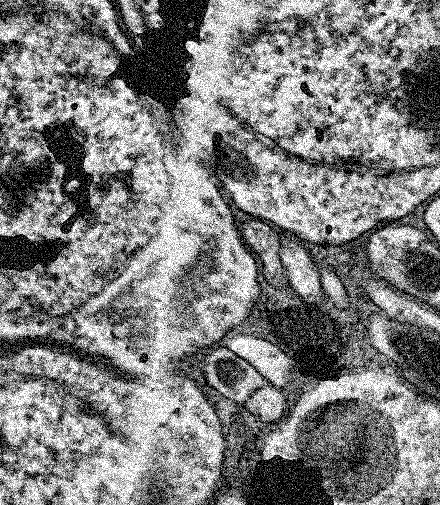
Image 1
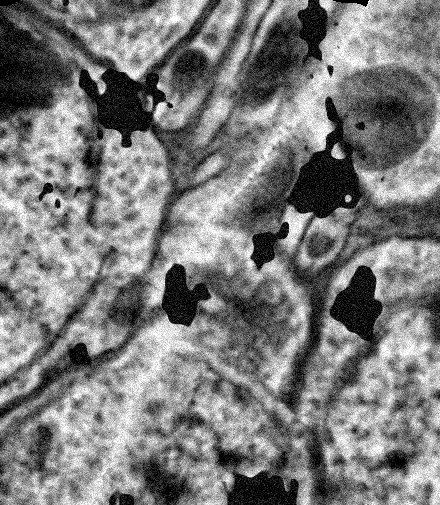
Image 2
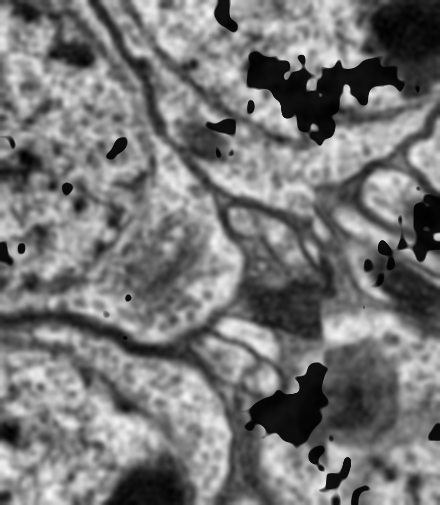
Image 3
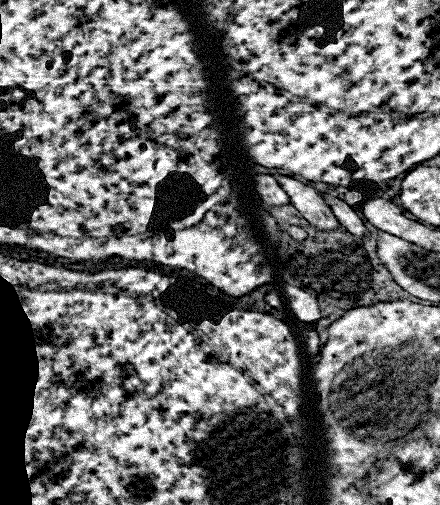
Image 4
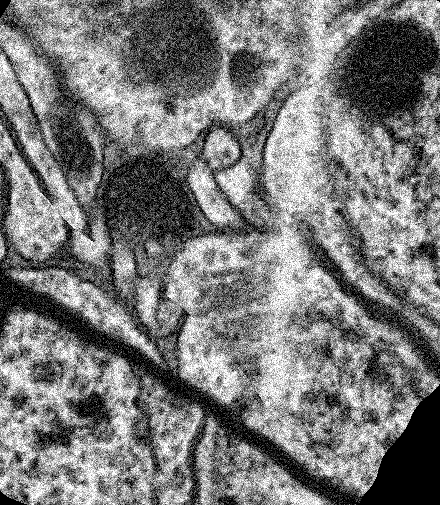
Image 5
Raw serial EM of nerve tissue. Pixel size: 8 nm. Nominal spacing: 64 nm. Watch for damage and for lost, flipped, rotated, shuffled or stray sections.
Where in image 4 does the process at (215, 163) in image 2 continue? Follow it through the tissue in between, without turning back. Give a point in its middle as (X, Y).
(350, 220)

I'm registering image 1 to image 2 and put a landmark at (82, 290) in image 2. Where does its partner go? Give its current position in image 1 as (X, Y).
(248, 115)

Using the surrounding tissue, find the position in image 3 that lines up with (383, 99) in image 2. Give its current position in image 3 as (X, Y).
(367, 397)

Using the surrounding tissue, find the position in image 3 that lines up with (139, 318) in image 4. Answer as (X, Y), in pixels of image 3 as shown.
(54, 367)

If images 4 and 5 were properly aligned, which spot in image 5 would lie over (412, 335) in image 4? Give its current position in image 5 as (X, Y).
(126, 89)

